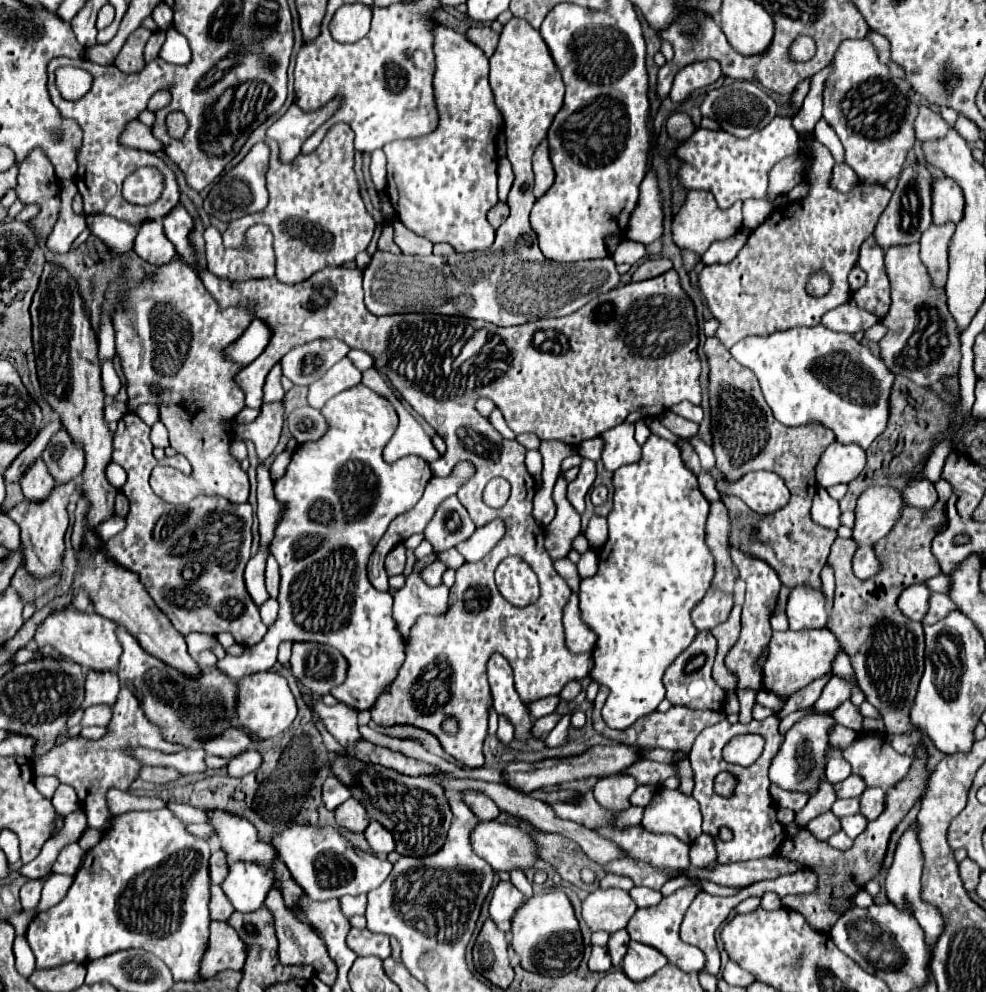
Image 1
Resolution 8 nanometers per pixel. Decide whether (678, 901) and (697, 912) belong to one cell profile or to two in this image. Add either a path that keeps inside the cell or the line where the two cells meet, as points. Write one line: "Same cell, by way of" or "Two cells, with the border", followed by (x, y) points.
Two cells, with the border (700, 891), (685, 912), (682, 924), (680, 925), (680, 937), (684, 943), (692, 944), (703, 951), (706, 965), (704, 965), (702, 970)

